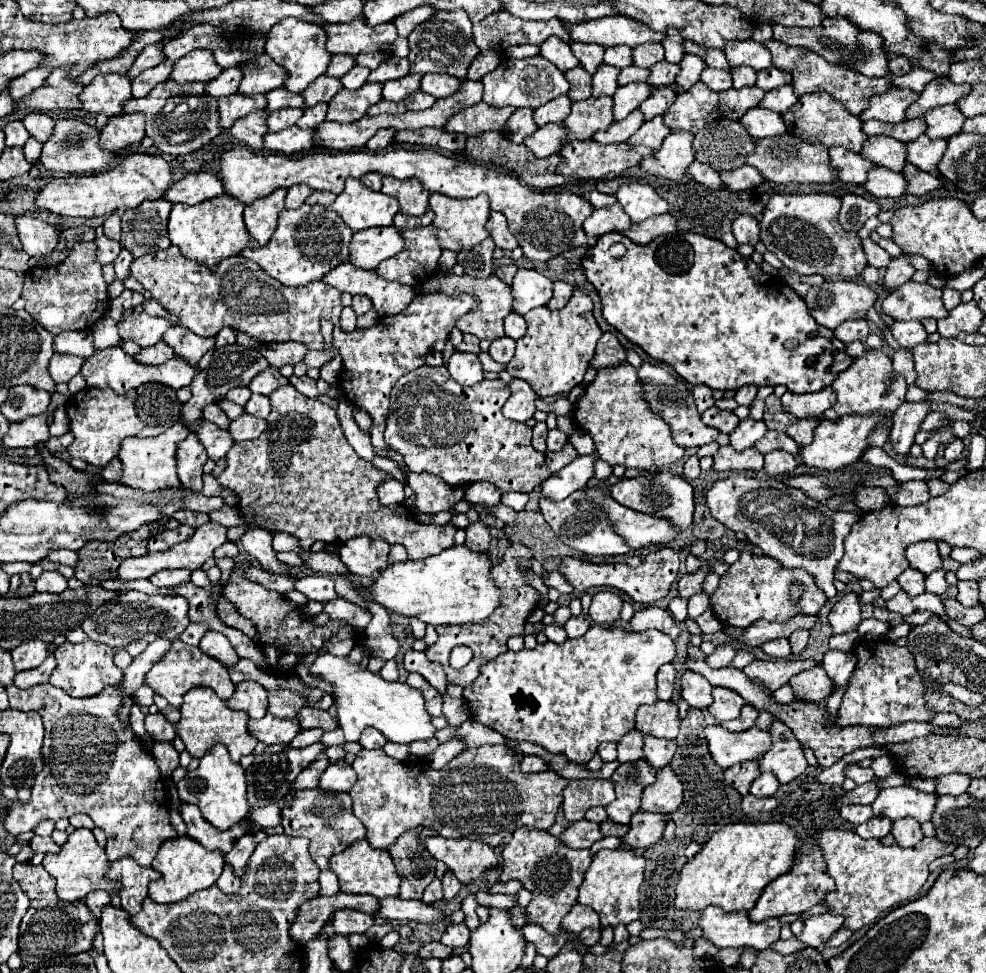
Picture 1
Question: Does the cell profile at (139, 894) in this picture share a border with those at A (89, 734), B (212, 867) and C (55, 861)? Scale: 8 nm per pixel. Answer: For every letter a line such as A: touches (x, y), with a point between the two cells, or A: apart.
A: touches (133, 858)
B: touches (154, 880)
C: touches (112, 880)

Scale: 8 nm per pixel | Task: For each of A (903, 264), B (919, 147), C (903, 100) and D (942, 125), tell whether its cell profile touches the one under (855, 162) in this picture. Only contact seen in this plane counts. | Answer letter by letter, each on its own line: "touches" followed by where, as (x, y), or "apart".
A: apart
B: apart
C: apart
D: apart

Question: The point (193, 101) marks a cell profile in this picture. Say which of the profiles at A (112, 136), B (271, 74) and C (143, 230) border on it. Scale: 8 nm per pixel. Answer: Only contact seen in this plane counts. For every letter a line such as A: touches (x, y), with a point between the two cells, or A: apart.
A: touches (140, 113)
B: apart
C: apart

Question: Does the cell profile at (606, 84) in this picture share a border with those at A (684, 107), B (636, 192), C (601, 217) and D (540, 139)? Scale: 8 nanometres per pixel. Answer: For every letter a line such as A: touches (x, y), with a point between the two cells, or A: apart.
A: apart
B: apart
C: apart
D: apart

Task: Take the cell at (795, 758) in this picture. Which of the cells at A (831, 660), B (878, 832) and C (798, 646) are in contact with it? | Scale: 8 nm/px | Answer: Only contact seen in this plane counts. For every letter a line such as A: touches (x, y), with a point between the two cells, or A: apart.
A: apart
B: apart
C: apart

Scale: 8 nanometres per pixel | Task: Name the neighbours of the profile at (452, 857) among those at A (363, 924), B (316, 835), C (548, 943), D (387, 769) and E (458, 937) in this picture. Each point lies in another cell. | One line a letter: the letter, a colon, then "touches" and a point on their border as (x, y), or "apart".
A: apart
B: apart
C: apart
D: touches (466, 838)
E: apart

